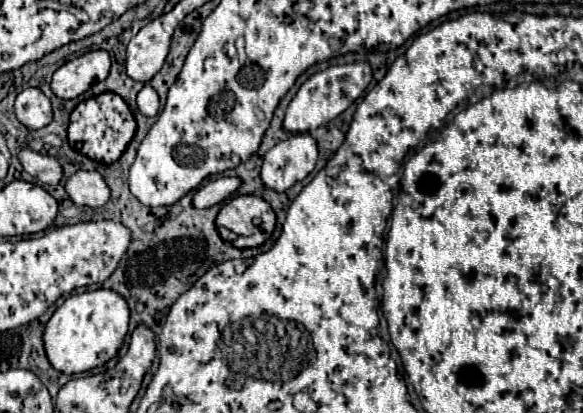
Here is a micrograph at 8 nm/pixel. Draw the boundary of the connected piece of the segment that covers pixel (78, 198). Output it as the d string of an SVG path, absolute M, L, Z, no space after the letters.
M76 171L64 187L68 197L80 207L102 207L110 199L110 189L98 171Z

